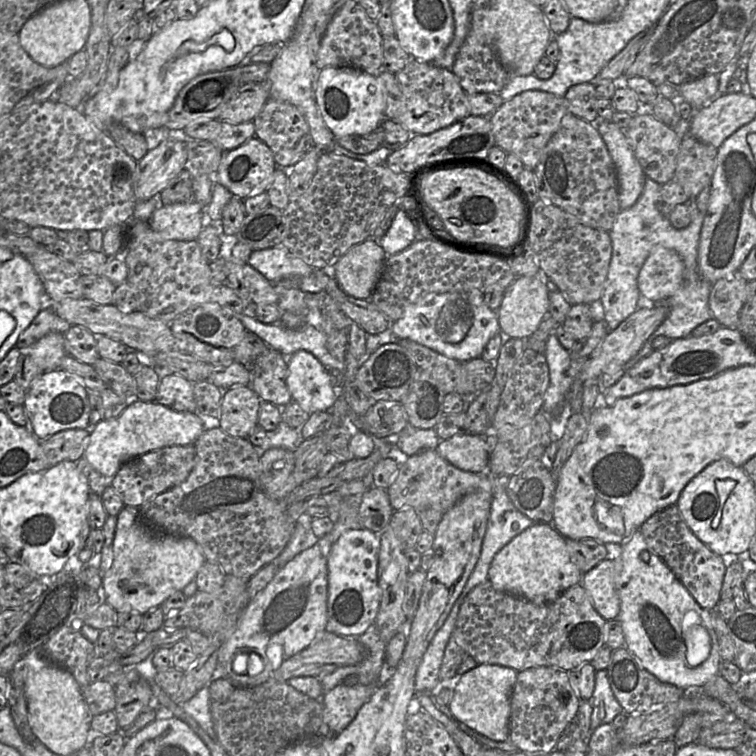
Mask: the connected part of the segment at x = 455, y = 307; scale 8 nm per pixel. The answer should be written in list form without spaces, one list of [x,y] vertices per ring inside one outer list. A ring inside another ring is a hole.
[[[468,292],[431,294],[408,305],[402,317],[392,322],[387,331],[368,334],[366,352],[357,360],[360,367],[382,345],[408,339],[462,363],[481,357],[488,341],[500,332],[497,312],[486,305],[483,294]]]

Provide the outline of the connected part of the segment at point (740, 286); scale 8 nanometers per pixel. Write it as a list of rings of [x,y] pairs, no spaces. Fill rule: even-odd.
[[[739,270],[712,284],[708,304],[713,318],[723,327],[736,328],[746,295],[747,281]]]

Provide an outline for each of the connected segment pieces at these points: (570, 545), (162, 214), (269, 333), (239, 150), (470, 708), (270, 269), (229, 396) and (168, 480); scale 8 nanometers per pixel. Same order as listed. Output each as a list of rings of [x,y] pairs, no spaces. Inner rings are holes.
[[[565,538],[565,543],[571,561],[583,575],[607,558],[605,545],[594,539]]]
[[[194,200],[159,205],[148,222],[150,227],[164,238],[180,241],[197,240],[207,224],[204,209]]]
[[[245,314],[237,316],[246,330],[257,335],[265,344],[290,357],[299,350],[312,353],[328,370],[331,367],[331,355],[326,346],[325,334],[311,324],[297,329],[289,329],[281,324],[264,324]]]
[[[254,136],[239,147],[224,151],[214,180],[226,187],[233,196],[245,199],[267,191],[273,182],[276,167],[271,149]]]
[[[478,664],[466,672],[454,688],[449,710],[456,720],[497,742],[509,739],[510,702],[518,672],[512,668]]]
[[[284,246],[253,250],[248,264],[270,282],[278,282],[283,278],[296,275],[300,279],[300,290],[310,293],[320,293],[323,290],[317,279],[317,269],[292,255]]]
[[[248,385],[223,390],[219,428],[230,436],[247,438],[258,425],[261,402]]]
[[[193,445],[168,446],[125,462],[112,477],[111,485],[125,506],[139,508],[158,494],[179,485],[189,476],[195,465]]]

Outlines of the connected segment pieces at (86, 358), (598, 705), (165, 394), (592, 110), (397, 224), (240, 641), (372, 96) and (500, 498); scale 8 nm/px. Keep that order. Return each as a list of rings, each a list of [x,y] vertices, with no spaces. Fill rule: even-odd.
[[[72,325],[63,336],[66,353],[76,360],[93,365],[100,357],[96,336],[86,328]]]
[[[607,670],[595,672],[595,687],[591,704],[593,707],[590,723],[591,733],[602,724],[611,724],[618,714],[624,712],[611,689]]]
[[[177,374],[161,375],[155,401],[174,411],[197,413],[193,384]]]
[[[586,82],[572,86],[564,96],[569,113],[587,121],[597,124],[600,121],[597,112],[598,95],[596,86],[591,82]]]
[[[403,209],[397,211],[389,230],[379,240],[387,256],[392,256],[418,239],[418,227]]]
[[[335,521],[329,533],[281,567],[268,585],[247,604],[234,633],[219,650],[215,678],[237,683],[230,677],[233,659],[240,653],[248,656],[255,653],[262,659],[263,673],[266,672],[271,679],[285,659],[309,647],[319,634],[327,630],[327,561],[332,545],[345,530],[343,521]]]
[[[354,67],[321,69],[317,74],[315,96],[323,120],[335,138],[368,134],[385,118],[386,101],[379,77]]]
[[[506,488],[495,491],[479,559],[461,592],[463,594],[452,611],[459,611],[468,593],[488,580],[488,571],[495,555],[514,537],[533,524],[533,520],[515,508]]]

